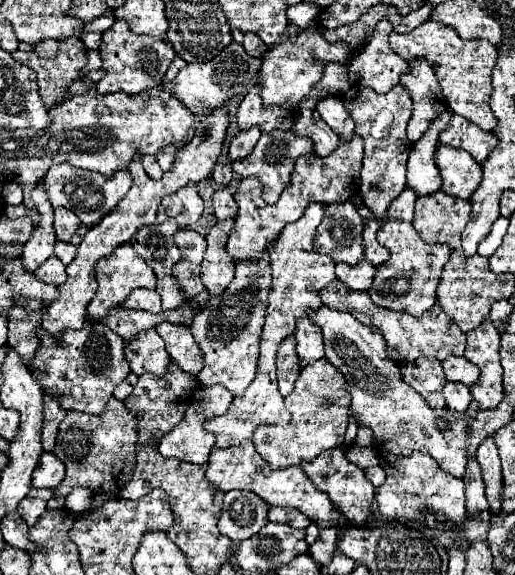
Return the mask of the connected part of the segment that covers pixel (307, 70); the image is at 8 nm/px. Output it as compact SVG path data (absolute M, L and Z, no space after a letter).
M316 21L306 31L298 33L298 39L292 43L290 39L284 39L282 43L274 45L272 51L266 51L262 57L262 69L260 69L260 83L262 83L262 101L264 105L280 105L292 113L298 111L300 101L310 93L310 89L320 81L324 65L314 61L314 55L320 61L338 61L348 63L350 61L350 49L344 43L326 43L324 39L324 27Z

